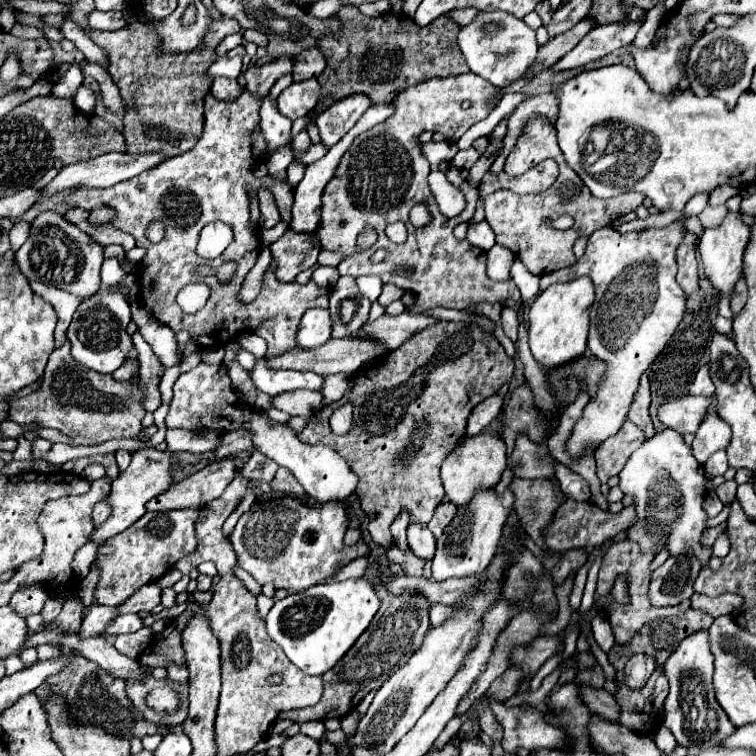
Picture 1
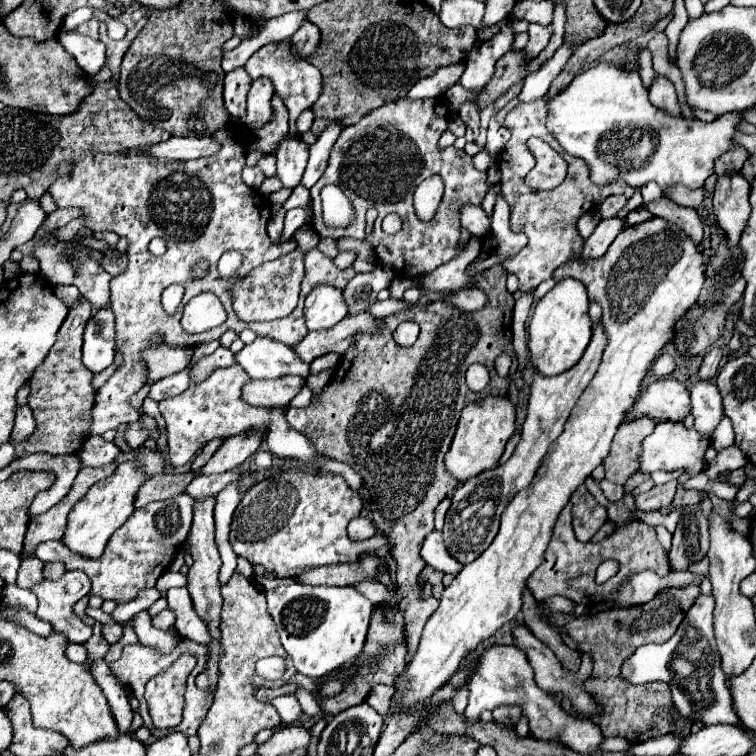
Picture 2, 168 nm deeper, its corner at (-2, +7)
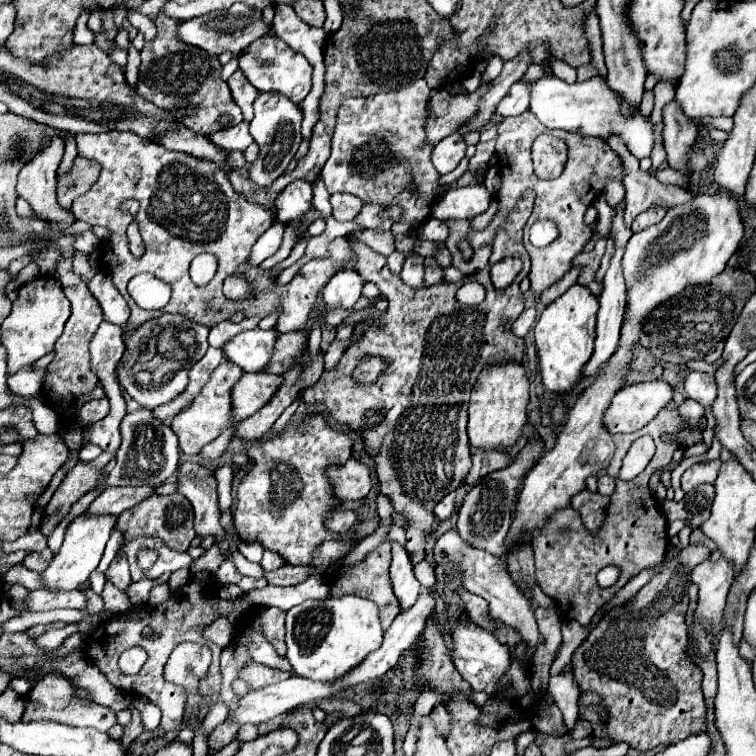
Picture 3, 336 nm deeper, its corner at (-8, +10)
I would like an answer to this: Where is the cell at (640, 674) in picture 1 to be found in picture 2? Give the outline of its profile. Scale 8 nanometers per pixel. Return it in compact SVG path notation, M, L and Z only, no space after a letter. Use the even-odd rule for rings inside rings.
M704 594L698 596L698 600L690 608L690 612L686 614L686 620L682 620L682 624L678 626L678 632L668 642L640 646L622 664L622 678L628 684L633 685L646 684L646 682L654 682L654 680L666 682L672 690L672 702L674 702L676 710L680 712L682 718L692 720L692 724L694 722L702 722L704 726L710 726L710 724L740 724L740 718L736 716L736 712L732 708L732 696L730 696L730 690L726 688L726 674L722 672L722 664L720 664L716 640L714 640L714 598L712 596L704 596ZM688 628L694 628L702 636L702 642L690 640L688 638Z

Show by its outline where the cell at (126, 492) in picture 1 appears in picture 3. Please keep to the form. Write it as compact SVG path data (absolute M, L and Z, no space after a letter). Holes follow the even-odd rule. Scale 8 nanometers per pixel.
M88 515L76 517L66 529L66 537L60 551L54 555L50 565L42 571L42 587L46 591L56 593L56 591L74 591L82 583L86 583L88 575L100 563L100 557L104 553L104 547L108 543L108 537L110 537L110 531L114 529L116 519L118 517L88 517Z

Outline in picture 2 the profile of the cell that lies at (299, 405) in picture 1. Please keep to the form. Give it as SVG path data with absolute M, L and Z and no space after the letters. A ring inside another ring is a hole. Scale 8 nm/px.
M282 376L278 380L250 380L242 392L244 400L254 406L288 406L302 388L304 378Z

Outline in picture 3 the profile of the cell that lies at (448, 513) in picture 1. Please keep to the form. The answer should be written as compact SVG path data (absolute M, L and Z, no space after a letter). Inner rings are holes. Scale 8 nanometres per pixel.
M448 493L442 501L438 501L436 503L436 507L434 507L434 515L438 517L438 519L448 519L450 515L454 513L454 493Z

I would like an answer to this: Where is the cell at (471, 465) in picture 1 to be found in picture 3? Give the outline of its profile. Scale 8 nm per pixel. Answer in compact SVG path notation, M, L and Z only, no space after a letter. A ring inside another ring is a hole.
M500 363L482 369L476 385L472 387L472 399L468 407L468 437L472 449L498 449L514 445L526 423L526 407L530 401L530 381L526 369L520 363Z

